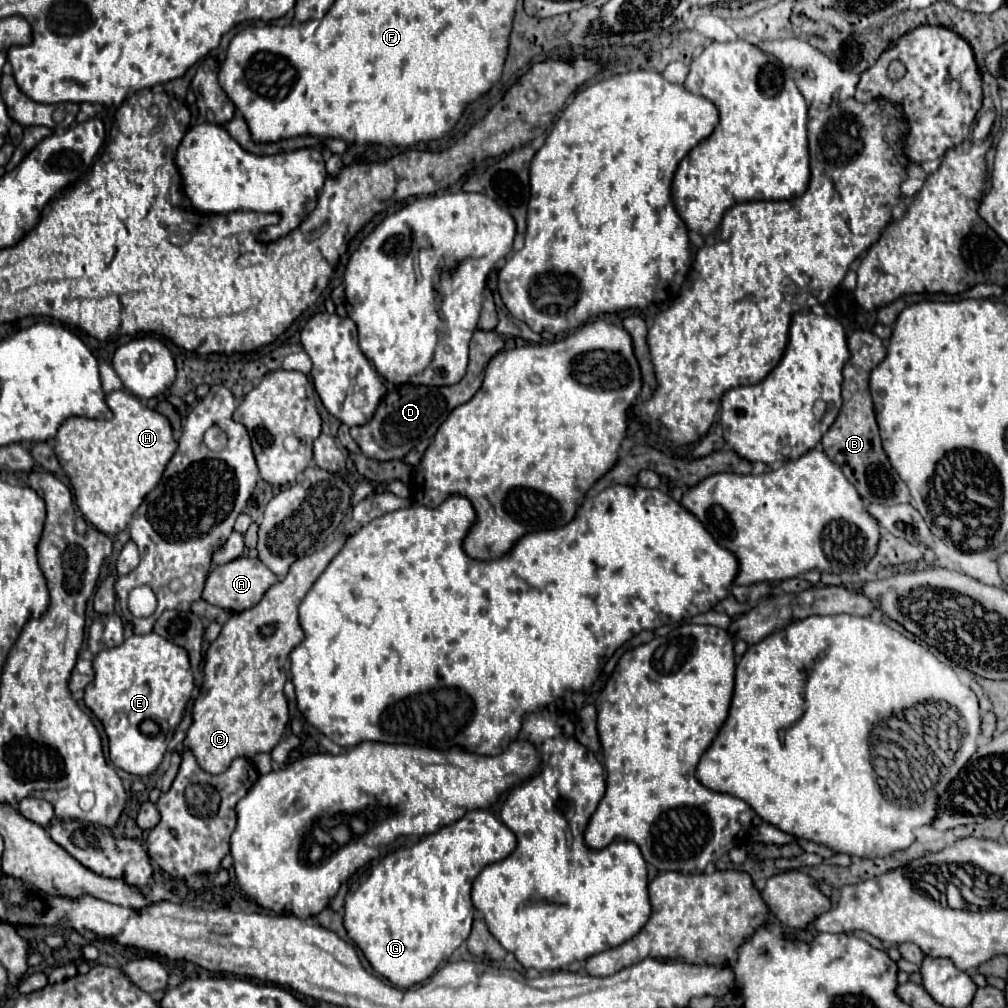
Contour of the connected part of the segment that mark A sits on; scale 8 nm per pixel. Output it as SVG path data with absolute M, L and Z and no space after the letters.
M241 556L229 564L223 564L223 566L217 566L215 570L211 570L201 598L213 606L219 606L219 608L225 608L231 612L243 612L243 610L255 606L263 598L263 594L277 582L279 582L279 578L259 558Z

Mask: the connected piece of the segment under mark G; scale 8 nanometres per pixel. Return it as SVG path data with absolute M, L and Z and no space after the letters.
M471 810L461 820L427 834L411 848L399 848L387 854L371 868L367 880L353 894L345 896L343 926L347 936L363 950L373 970L385 976L393 986L411 988L421 984L437 970L443 958L449 958L451 952L467 940L473 922L471 882L475 876L487 864L507 858L515 846L515 834L503 826L499 818L487 810Z

